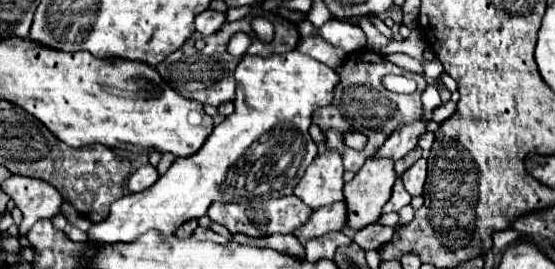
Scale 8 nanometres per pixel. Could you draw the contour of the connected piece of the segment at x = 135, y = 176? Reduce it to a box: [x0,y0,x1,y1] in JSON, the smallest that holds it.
[127,164,159,192]

